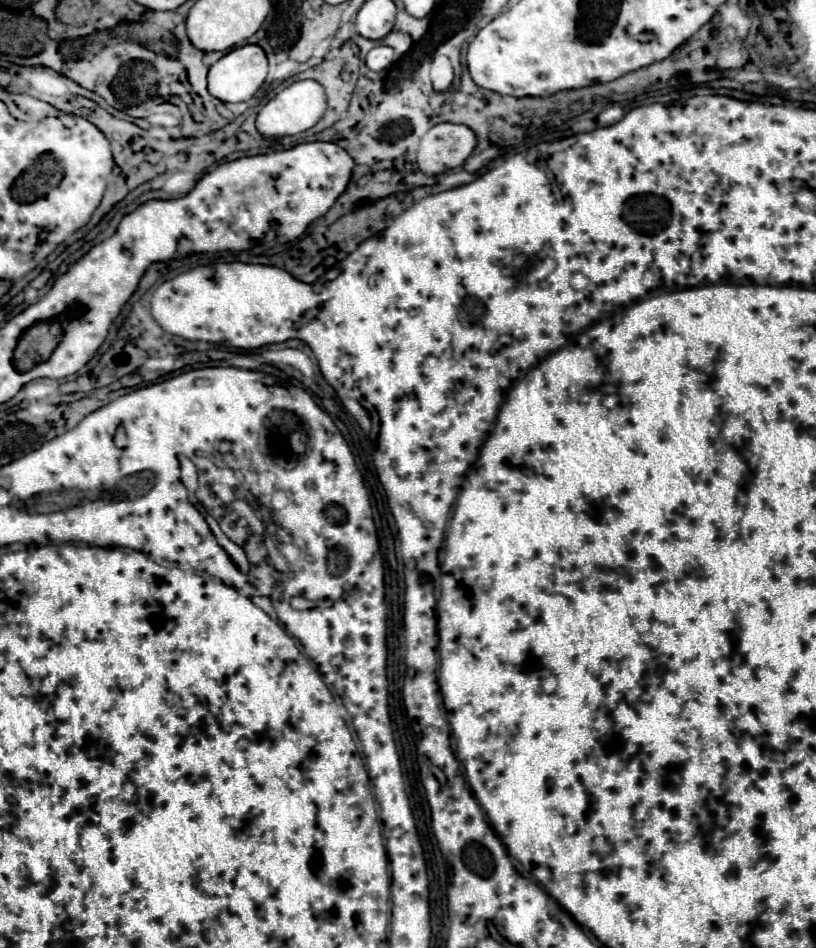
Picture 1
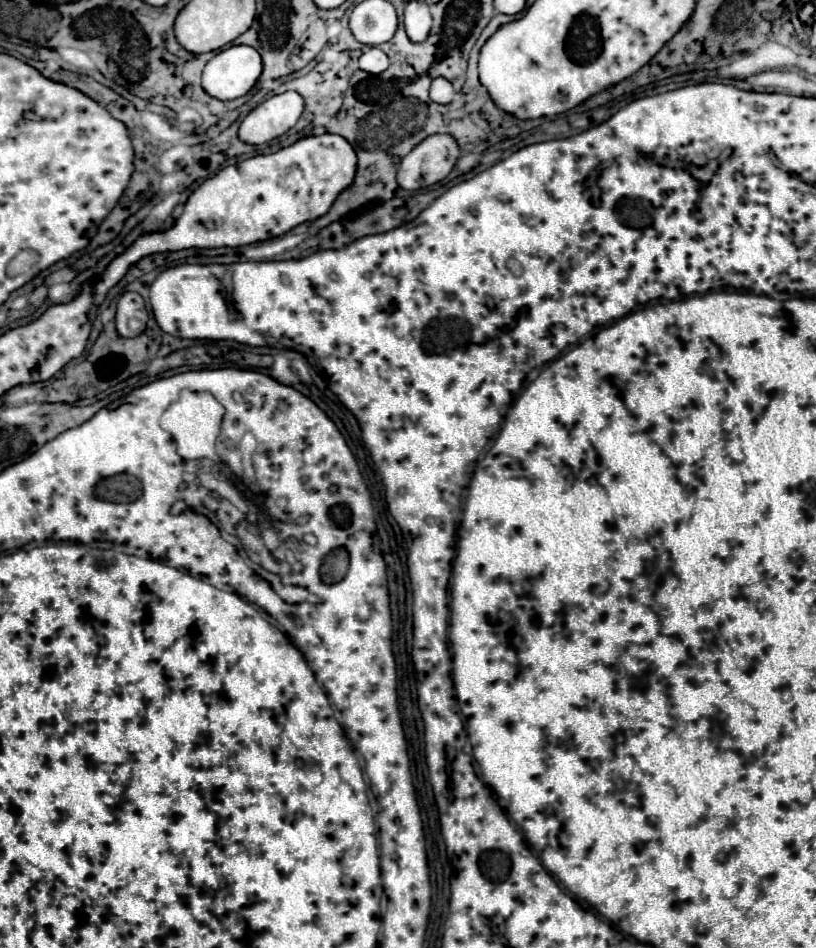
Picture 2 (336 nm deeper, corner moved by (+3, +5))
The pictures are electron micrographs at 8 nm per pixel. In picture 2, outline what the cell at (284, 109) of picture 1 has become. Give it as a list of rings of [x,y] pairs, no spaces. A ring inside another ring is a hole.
[[[295,91],[269,97],[243,119],[239,127],[239,139],[251,145],[261,145],[281,137],[299,121],[303,105],[303,97]]]

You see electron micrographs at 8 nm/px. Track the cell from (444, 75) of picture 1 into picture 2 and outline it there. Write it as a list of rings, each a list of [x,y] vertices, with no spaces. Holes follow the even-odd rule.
[[[443,77],[433,79],[433,83],[431,83],[431,99],[435,103],[447,105],[447,103],[453,101],[453,97],[455,97],[455,89],[447,79],[443,79]]]

